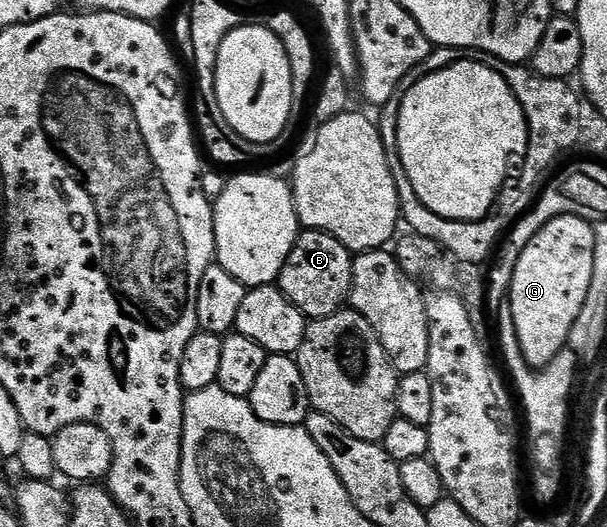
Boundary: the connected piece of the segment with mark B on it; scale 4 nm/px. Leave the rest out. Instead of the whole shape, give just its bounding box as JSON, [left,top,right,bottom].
[276,230,355,320]

